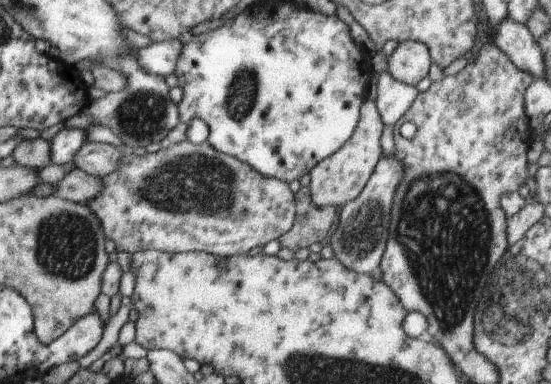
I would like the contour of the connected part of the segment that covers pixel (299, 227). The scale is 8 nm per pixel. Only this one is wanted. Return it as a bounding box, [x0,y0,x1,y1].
[278,186,333,252]

